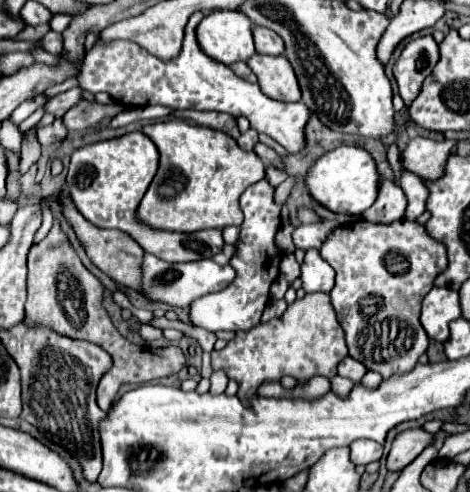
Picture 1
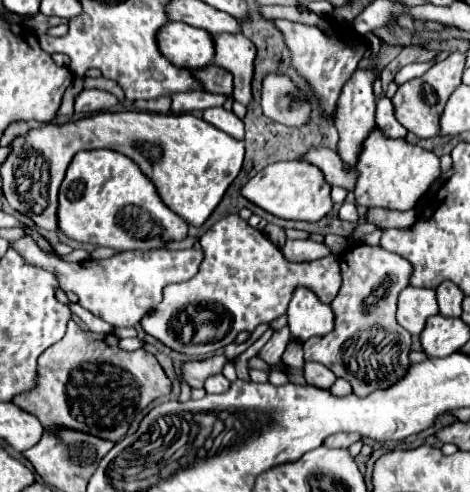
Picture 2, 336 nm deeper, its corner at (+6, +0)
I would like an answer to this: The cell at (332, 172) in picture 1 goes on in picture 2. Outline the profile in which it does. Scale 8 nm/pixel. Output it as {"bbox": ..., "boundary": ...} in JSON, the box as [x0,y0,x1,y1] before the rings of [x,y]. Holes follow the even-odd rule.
{"bbox":[240,161,332,221],"boundary":[[[280,161],[268,165],[242,187],[240,195],[266,213],[290,221],[320,221],[332,209],[330,185],[324,181],[322,171],[304,161]]]}

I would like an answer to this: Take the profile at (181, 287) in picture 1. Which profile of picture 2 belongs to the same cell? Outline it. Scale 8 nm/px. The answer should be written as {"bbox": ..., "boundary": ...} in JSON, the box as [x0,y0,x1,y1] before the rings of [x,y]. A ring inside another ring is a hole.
{"bbox":[10,235,204,327],"boundary":[[[24,235],[20,241],[10,243],[18,249],[26,261],[36,267],[58,273],[60,287],[64,291],[74,291],[78,303],[104,319],[112,327],[134,327],[148,311],[152,311],[162,301],[162,289],[170,283],[182,283],[192,279],[204,259],[202,249],[184,249],[184,251],[124,251],[110,259],[102,261],[82,261],[82,263],[64,263],[56,255],[40,251],[40,247]]]}

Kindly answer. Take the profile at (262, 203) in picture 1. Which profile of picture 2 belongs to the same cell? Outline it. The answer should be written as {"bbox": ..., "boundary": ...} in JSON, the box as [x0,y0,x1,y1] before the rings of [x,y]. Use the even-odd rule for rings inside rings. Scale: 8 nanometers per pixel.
{"bbox":[140,215,342,357],"boundary":[[[228,215],[214,223],[200,237],[200,245],[204,249],[204,261],[200,265],[200,271],[190,281],[168,285],[164,289],[160,305],[156,305],[156,309],[146,313],[140,321],[142,329],[148,335],[156,337],[170,349],[192,357],[214,353],[232,343],[238,333],[252,333],[258,325],[270,323],[284,315],[296,287],[308,287],[322,303],[328,305],[342,285],[338,255],[328,255],[310,263],[290,263],[262,231],[250,227],[238,215]],[[202,309],[212,311],[216,315],[216,323],[220,323],[222,329],[210,335],[206,343],[196,343],[194,335],[182,339],[184,325],[188,325],[190,321],[186,313]]]}

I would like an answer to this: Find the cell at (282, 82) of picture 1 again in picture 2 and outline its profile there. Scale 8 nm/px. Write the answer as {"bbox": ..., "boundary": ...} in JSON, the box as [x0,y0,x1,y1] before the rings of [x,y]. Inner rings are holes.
{"bbox":[214,33,256,105],"boundary":[[[220,33],[214,37],[216,55],[214,61],[218,67],[224,67],[234,77],[234,99],[242,105],[248,105],[252,99],[250,81],[252,81],[252,63],[256,57],[256,47],[242,33]]]}

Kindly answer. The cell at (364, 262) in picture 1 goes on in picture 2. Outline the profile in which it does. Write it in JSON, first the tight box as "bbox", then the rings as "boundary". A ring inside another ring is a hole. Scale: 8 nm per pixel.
{"bbox":[304,245,412,397],"boundary":[[[360,245],[344,253],[340,267],[344,283],[330,303],[336,315],[336,327],[326,337],[304,341],[304,359],[326,365],[336,377],[352,385],[352,393],[366,397],[376,389],[392,387],[410,367],[410,333],[396,321],[396,301],[398,293],[408,287],[412,265],[380,247]]]}

